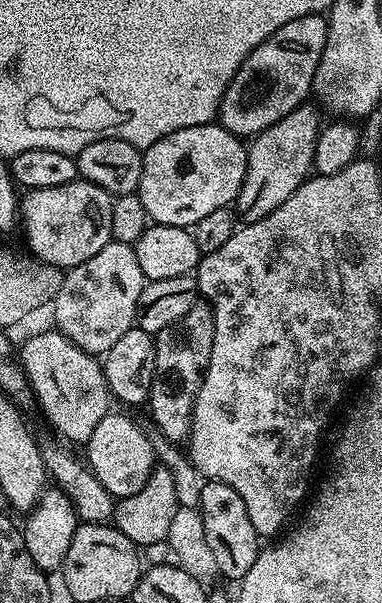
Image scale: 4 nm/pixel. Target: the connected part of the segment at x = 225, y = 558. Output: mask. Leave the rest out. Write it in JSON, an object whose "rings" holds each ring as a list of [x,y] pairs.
{"rings":[[[207,480],[200,495],[198,509],[202,514],[204,539],[212,551],[217,572],[222,577],[241,579],[248,567],[256,563],[260,548],[260,538],[256,527],[252,527],[252,519],[248,519],[248,507],[244,507],[244,499],[240,499],[240,495],[236,495],[228,483]]]}

